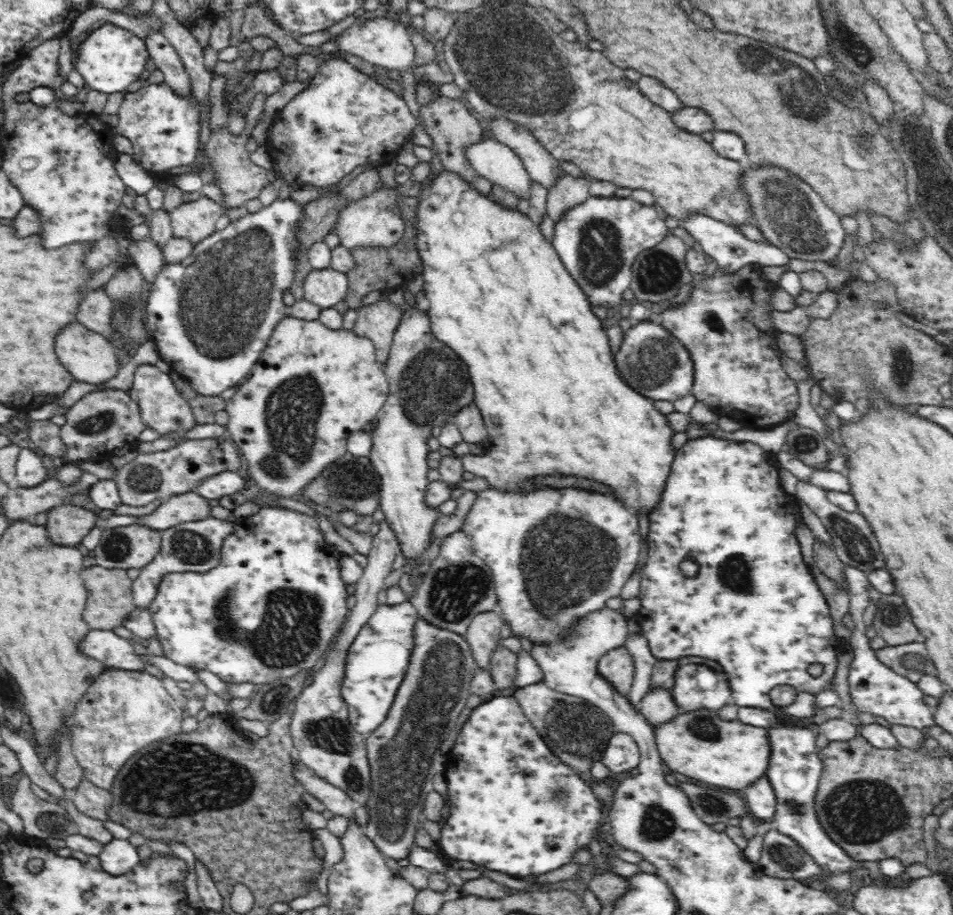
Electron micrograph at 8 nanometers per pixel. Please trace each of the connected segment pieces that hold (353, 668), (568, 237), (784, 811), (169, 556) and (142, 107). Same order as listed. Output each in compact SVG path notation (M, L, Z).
M408 600L395 606L382 605L371 614L358 636L351 641L344 658L340 697L347 708L350 724L357 733L370 734L386 720L396 690L404 678L403 673L406 672L416 618L416 608Z
M590 195L585 203L578 204L572 211L564 215L560 222L556 222L552 245L559 254L560 260L564 263L566 270L573 276L578 286L589 297L589 301L594 306L616 306L623 300L622 294L630 288L632 282L632 264L636 256L648 248L654 248L660 244L669 234L664 219L658 217L658 212L653 206L645 206L630 197L618 198L602 197Z
M782 721L781 725L767 731L769 736L774 736L774 760L770 760L764 778L743 791L753 818L757 822L772 823L778 832L794 839L811 862L824 872L850 874L858 862L829 837L817 817L815 798L823 770L823 762L816 747L819 726L816 723L806 723L802 727L790 721Z
M208 517L189 523L180 523L159 532L161 548L159 554L146 567L139 569L139 576L133 581L133 602L135 608L149 610L148 605L154 601L158 588L166 575L178 572L206 573L221 563L222 548L225 538L234 530L234 519L216 519Z
M165 82L158 85L147 85L140 88L138 92L127 93L122 100L118 111L119 123L116 128L110 132L128 138L133 143L134 159L146 170L152 177L168 177L168 171L176 166L192 165L196 158L197 150L200 145L201 109L198 101L194 99L193 94L183 96L175 89L166 85Z

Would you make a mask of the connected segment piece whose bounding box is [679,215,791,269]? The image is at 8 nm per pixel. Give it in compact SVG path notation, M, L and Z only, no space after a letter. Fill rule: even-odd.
M692 215L686 222L679 222L679 226L685 228L691 234L691 238L695 238L702 246L703 251L712 256L722 268L738 269L750 263L758 263L761 266L784 266L791 259L781 248L767 241L761 243L749 240L736 227L711 216Z

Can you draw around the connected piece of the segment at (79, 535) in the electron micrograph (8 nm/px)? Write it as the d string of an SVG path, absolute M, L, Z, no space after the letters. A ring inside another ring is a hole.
M67 504L48 512L44 528L47 538L60 546L77 546L100 521L98 513L84 507Z

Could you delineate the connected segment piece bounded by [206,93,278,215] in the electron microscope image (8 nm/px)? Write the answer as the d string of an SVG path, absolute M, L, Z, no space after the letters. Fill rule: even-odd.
M264 93L256 94L245 117L244 132L240 136L234 136L234 134L228 131L228 128L220 128L220 130L211 132L210 140L208 140L206 150L214 178L213 182L220 187L228 213L232 215L238 208L244 208L249 200L258 199L262 188L272 184L278 177L274 170L266 170L256 166L251 161L249 152L246 151L246 143L252 134L252 130L254 130L257 122L261 119L267 97Z

